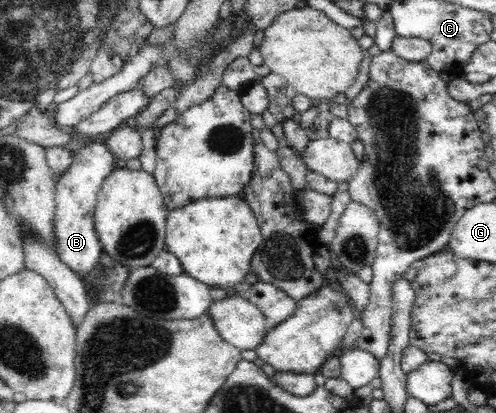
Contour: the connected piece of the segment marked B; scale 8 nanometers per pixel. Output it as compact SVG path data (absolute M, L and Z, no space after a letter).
M87 140L86 145L74 153L73 163L56 183L54 250L62 262L81 278L97 266L102 254L102 246L95 231L94 214L99 190L115 168L113 155L106 144Z

